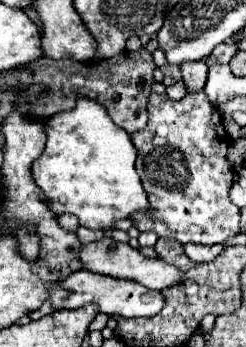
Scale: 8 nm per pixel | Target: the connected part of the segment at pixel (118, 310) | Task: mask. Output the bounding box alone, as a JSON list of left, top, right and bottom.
[48,270,164,318]

